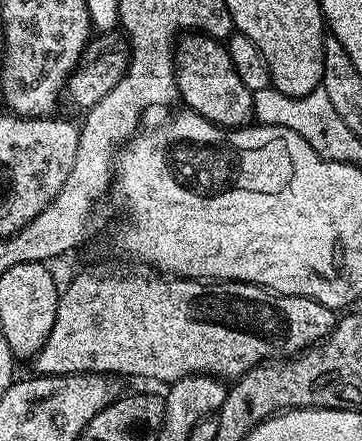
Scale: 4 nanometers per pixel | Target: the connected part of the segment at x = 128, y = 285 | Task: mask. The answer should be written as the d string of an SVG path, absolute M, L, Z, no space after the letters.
M142 274L146 276L78 276L70 285L65 285L64 291L58 298L58 313L56 322L52 326L52 334L44 342L44 346L33 357L37 371L44 376L68 376L71 374L111 374L110 372L124 372L130 376L142 375L146 380L166 380L173 382L185 376L215 376L226 382L233 382L252 370L258 364L265 364L275 358L294 358L321 344L329 337L336 323L335 309L324 306L312 298L303 296L281 296L269 288L261 288L258 284L242 284L238 280L224 280L221 282L207 282L204 280L183 280L181 278L167 278L162 274Z

